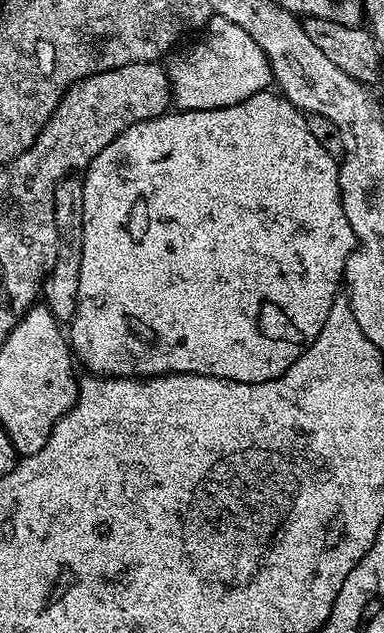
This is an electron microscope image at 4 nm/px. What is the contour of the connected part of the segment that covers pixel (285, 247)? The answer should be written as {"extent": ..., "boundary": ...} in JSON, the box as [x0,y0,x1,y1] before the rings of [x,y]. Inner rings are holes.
{"extent":[68,89,356,382],"boundary":[[[265,89],[256,96],[248,96],[248,100],[240,104],[232,104],[215,110],[167,112],[158,118],[132,124],[124,128],[124,132],[120,132],[120,136],[116,136],[116,140],[112,140],[112,144],[108,144],[108,148],[104,148],[104,152],[100,152],[100,156],[96,156],[96,160],[92,160],[86,167],[82,178],[84,188],[83,259],[80,265],[78,307],[75,308],[74,318],[68,323],[68,341],[75,359],[81,365],[83,362],[89,373],[101,374],[107,378],[156,378],[159,374],[199,374],[209,378],[223,378],[237,382],[263,382],[279,378],[284,372],[288,372],[288,368],[292,368],[292,364],[296,364],[296,360],[300,360],[302,353],[313,344],[316,336],[320,336],[320,328],[324,328],[324,320],[328,320],[328,312],[339,297],[340,287],[344,282],[346,261],[356,245],[354,233],[352,224],[348,224],[348,216],[344,216],[344,208],[340,200],[338,162],[335,155],[324,152],[324,148],[320,148],[320,140],[312,136],[303,111],[295,108],[289,100],[282,97],[281,93],[270,93],[269,89]]]}

